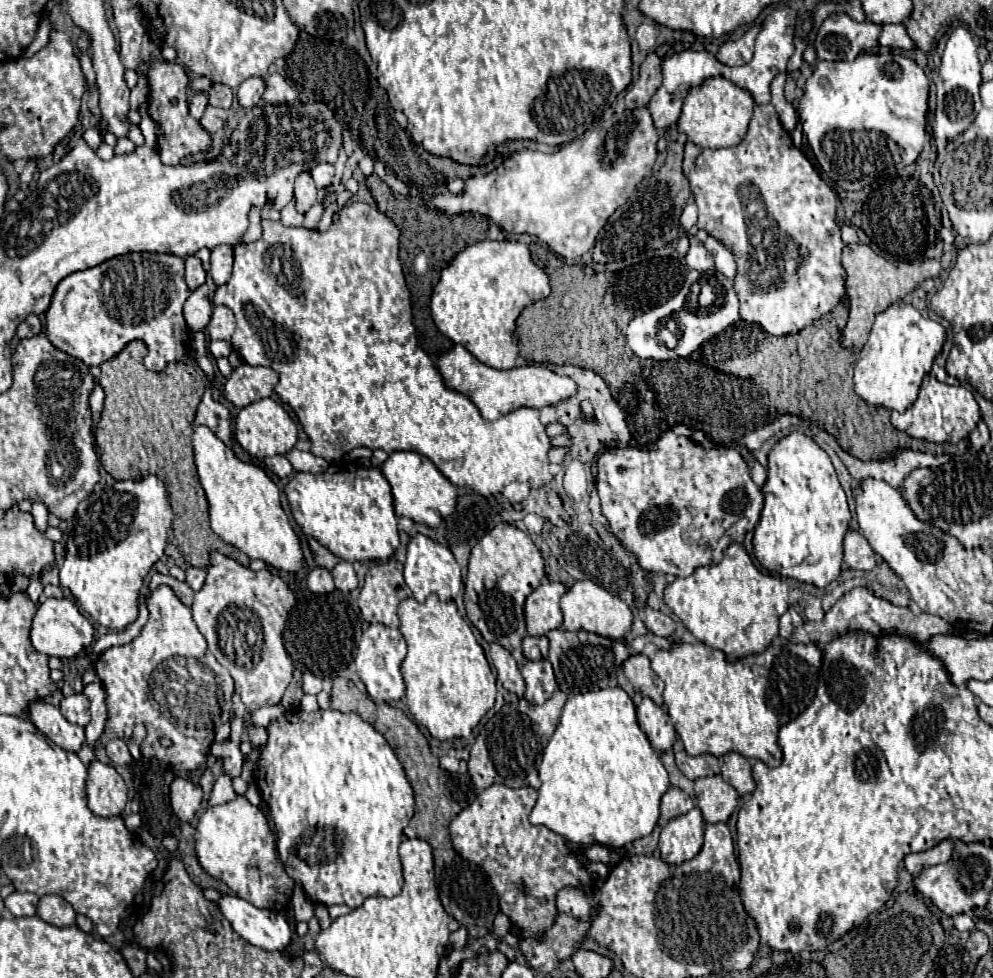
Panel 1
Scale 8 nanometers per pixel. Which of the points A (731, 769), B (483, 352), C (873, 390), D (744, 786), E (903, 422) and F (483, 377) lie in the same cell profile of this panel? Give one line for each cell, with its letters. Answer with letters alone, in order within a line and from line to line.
A D
B
C
E
F

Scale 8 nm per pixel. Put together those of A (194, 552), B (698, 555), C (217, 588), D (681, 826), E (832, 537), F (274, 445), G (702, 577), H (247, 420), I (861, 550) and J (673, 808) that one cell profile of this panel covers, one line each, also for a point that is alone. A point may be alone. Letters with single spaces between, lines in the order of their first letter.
A
B
C
D
E
F H
G
I
J

